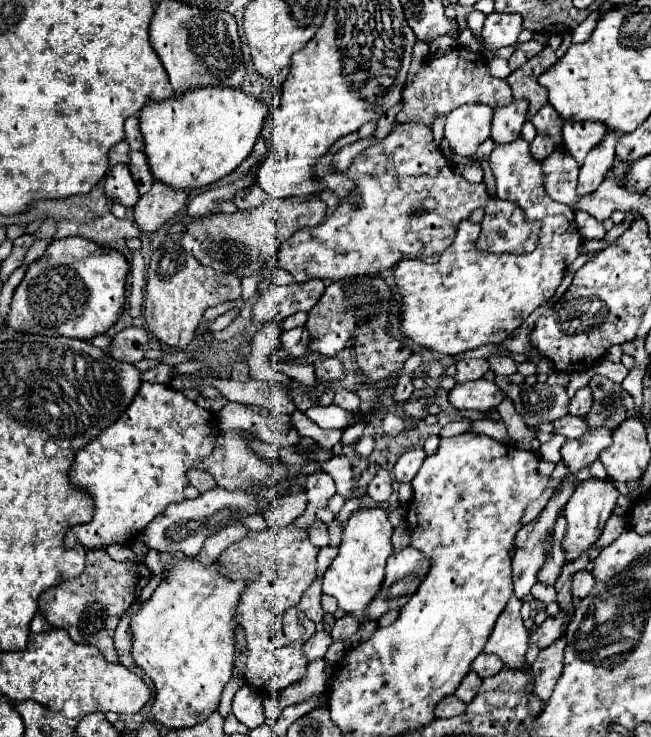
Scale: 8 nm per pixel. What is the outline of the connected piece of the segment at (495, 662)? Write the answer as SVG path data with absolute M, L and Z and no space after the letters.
M479 654L471 664L471 670L477 672L481 678L495 676L497 672L501 672L501 668L503 668L503 662L495 654Z

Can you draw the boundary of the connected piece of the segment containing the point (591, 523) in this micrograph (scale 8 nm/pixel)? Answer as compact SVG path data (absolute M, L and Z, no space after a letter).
M593 478L593 480L577 484L577 490L575 490L573 498L569 500L569 506L565 506L567 534L565 534L565 538L561 542L561 546L565 550L565 564L575 562L587 548L591 548L595 544L595 540L601 536L601 532L605 528L605 522L613 514L617 498L619 498L619 492L613 486L613 482L609 482L609 480Z

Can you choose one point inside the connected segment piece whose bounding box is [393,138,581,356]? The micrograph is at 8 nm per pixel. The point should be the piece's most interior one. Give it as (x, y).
(469, 298)

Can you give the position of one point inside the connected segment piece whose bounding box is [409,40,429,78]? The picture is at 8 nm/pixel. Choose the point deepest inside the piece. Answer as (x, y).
(421, 49)

